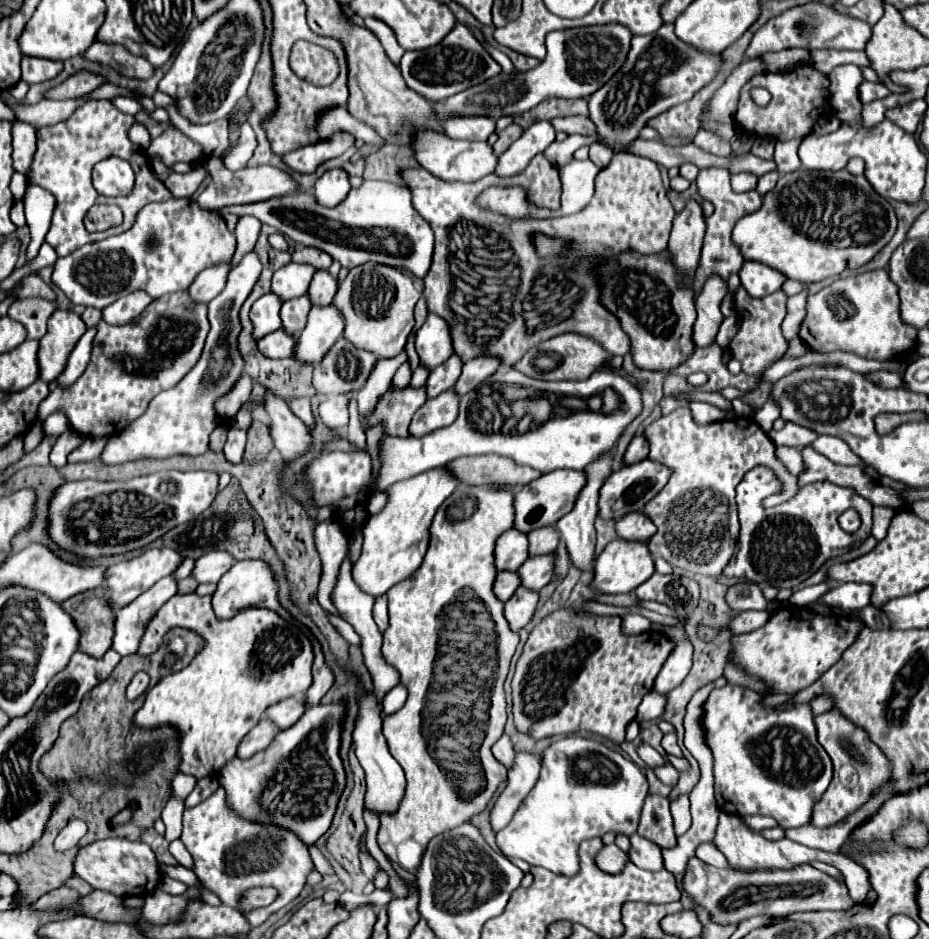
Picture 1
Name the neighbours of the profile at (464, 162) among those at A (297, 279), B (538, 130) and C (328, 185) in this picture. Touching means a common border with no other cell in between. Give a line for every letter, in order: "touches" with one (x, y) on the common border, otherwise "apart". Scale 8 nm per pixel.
A: apart
B: touches (497, 163)
C: apart

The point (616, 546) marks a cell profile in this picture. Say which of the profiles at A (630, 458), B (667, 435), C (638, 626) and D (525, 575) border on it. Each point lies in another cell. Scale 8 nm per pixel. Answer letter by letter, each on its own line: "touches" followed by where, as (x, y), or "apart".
A: apart
B: touches (649, 551)
C: apart
D: apart

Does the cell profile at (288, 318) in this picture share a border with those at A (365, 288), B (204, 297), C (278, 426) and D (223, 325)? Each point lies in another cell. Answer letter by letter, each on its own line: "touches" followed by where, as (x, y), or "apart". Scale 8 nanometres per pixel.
A: apart
B: apart
C: apart
D: apart

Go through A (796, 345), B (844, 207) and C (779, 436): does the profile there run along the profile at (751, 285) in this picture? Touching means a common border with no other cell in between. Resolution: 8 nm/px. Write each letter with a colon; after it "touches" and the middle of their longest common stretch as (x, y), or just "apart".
A: apart
B: touches (767, 265)
C: apart

